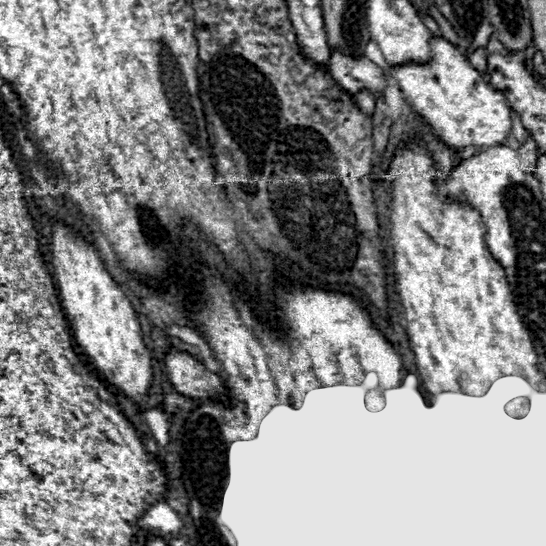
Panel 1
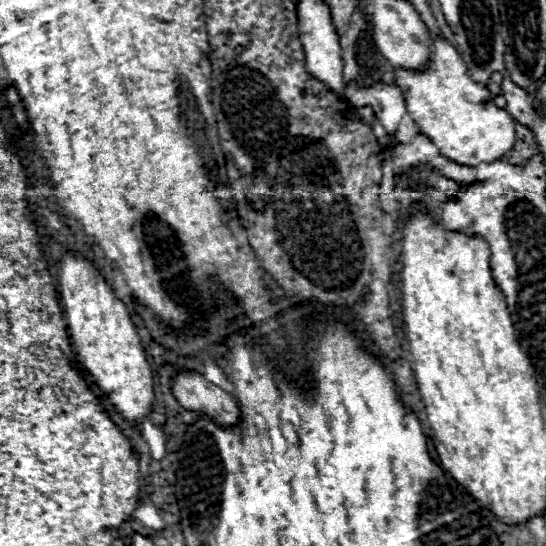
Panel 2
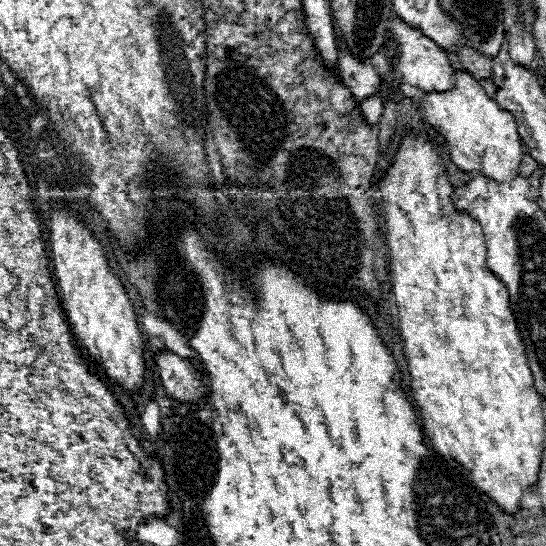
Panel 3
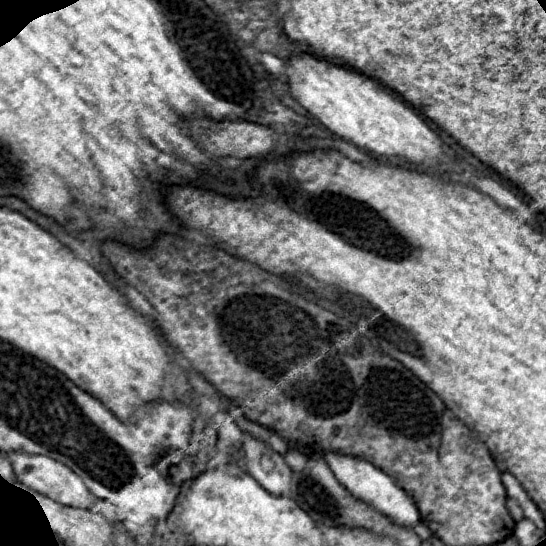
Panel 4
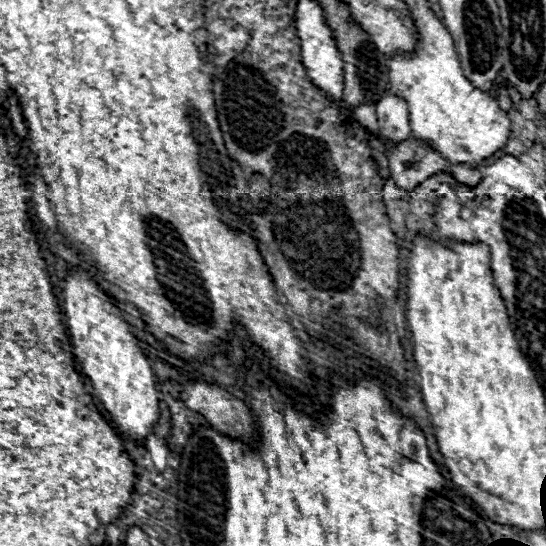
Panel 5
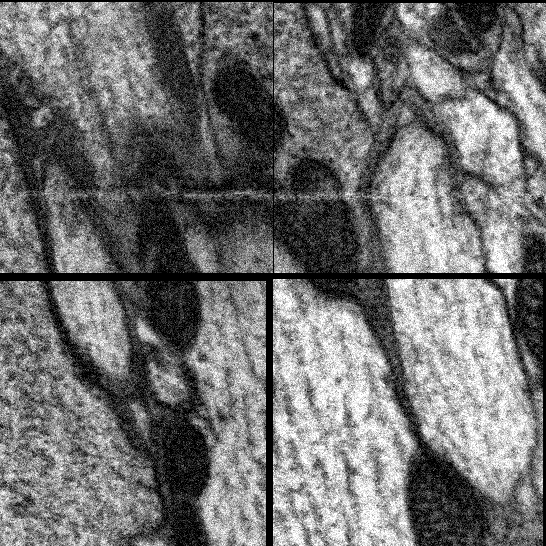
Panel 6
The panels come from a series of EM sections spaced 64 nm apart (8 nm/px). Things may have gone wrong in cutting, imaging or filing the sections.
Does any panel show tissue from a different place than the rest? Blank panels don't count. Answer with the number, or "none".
none

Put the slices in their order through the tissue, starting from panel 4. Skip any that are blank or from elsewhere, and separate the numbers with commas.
4, 5, 2, 1, 3, 6

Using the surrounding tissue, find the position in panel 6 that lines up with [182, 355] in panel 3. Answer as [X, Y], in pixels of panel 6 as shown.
[174, 363]

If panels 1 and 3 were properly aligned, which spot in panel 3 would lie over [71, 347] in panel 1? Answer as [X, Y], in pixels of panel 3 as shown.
[70, 351]

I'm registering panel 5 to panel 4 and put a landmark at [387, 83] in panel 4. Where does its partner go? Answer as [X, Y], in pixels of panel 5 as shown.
[77, 378]

